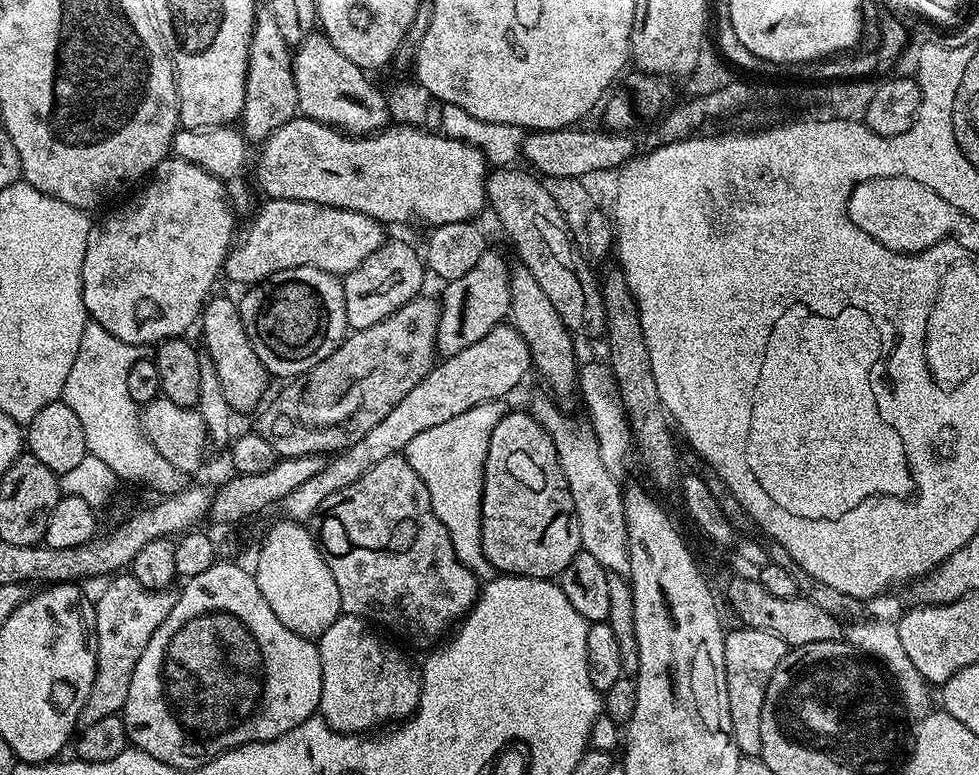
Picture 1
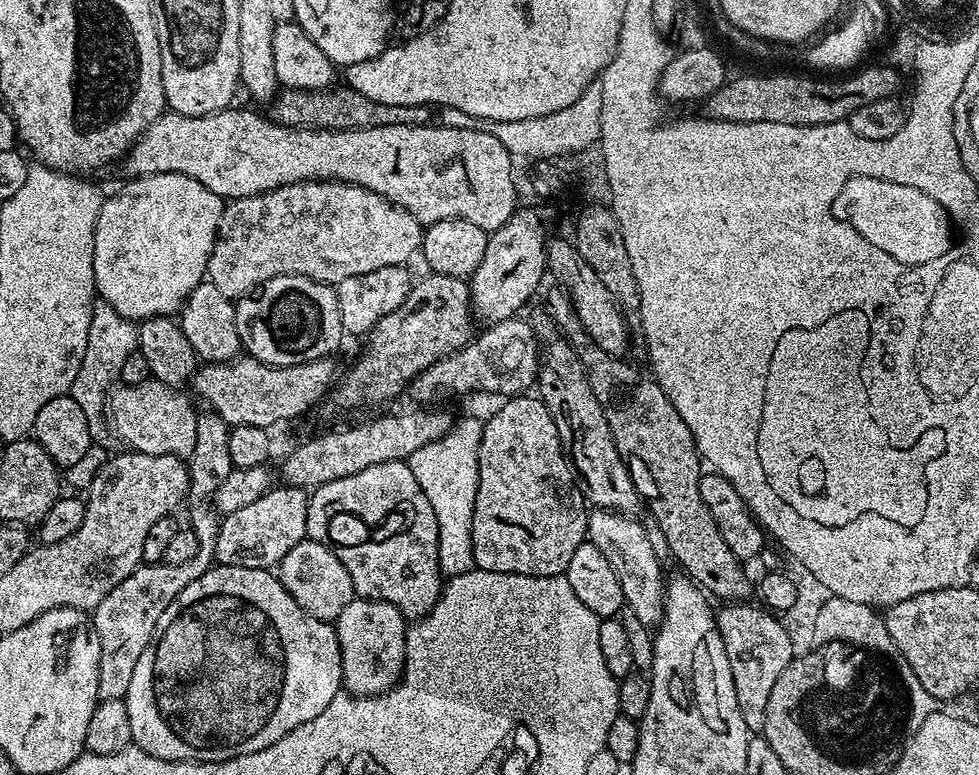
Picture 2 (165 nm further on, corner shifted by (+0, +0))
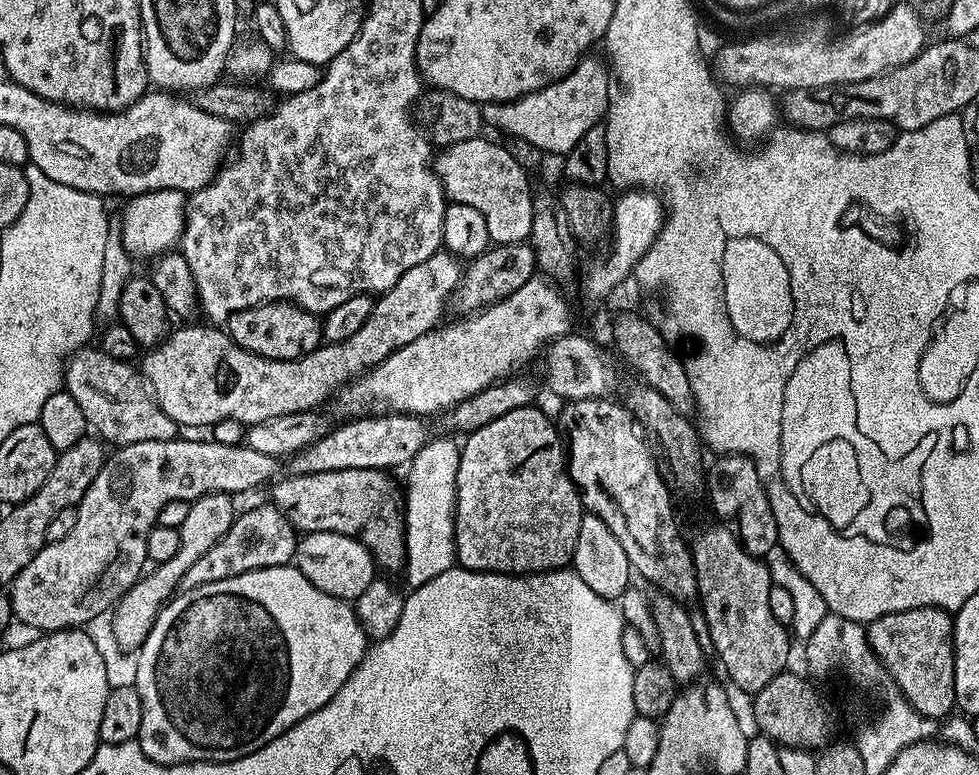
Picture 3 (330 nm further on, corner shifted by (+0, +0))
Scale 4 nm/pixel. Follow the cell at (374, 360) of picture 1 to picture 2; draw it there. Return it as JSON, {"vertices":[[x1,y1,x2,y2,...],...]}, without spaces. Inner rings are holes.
{"vertices":[[428,274,425,280,417,279,406,302,402,302,398,310,386,314,386,318,379,320,375,328,367,333,368,345,365,346,364,353,353,362,348,377,344,381,341,379,331,389,330,401,332,400,334,407,348,412,351,408,362,407,363,404,384,404,387,400,394,399,403,388,405,391,411,385,415,376,426,370,426,366,434,366,434,362,463,348,473,335,472,324,474,325,474,312,470,307,470,288,461,277]]}

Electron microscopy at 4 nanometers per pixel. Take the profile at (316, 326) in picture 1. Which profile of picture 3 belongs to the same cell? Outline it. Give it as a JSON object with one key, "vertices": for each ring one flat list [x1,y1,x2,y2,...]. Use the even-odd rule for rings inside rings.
{"vertices":[[287,302,259,304,257,308,236,312,226,321,226,331,238,346,271,360,297,360,322,343,321,317]]}

